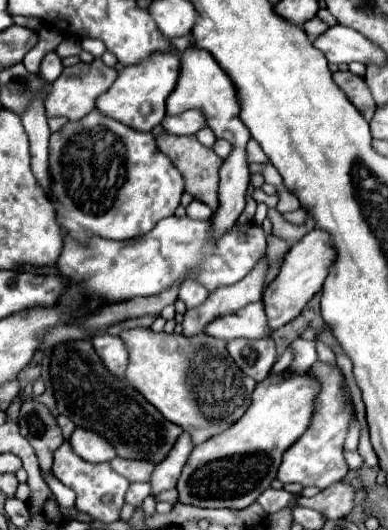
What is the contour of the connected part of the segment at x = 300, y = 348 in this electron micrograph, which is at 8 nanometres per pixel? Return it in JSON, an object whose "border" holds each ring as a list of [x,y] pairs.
{"border":[[[299,337],[299,339],[295,339],[295,341],[291,343],[291,347],[295,349],[295,361],[291,363],[289,371],[295,371],[295,373],[305,371],[305,369],[309,369],[309,367],[317,361],[315,339],[311,339],[311,341],[309,341],[309,339]]]}

